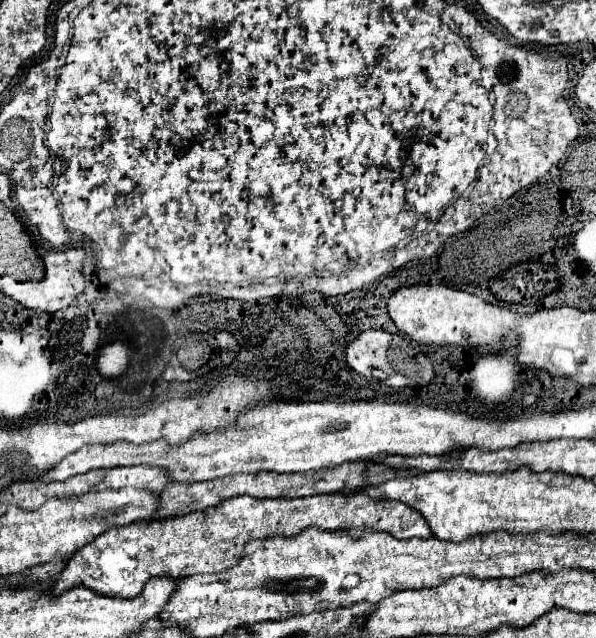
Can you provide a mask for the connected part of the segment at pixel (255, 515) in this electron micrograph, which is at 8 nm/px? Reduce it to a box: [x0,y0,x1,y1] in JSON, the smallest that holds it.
[54,491,432,597]

